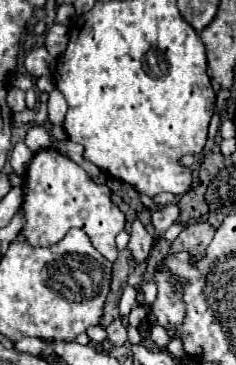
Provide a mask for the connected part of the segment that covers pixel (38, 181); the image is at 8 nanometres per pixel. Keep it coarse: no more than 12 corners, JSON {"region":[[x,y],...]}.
{"region":[[56,148],[24,174],[22,236],[52,246],[70,228],[110,262],[124,214]]}

